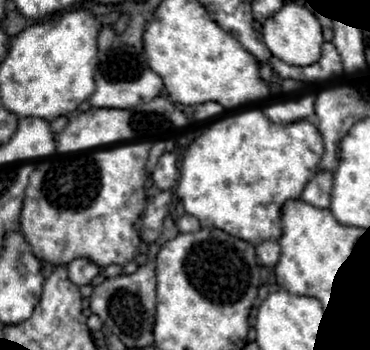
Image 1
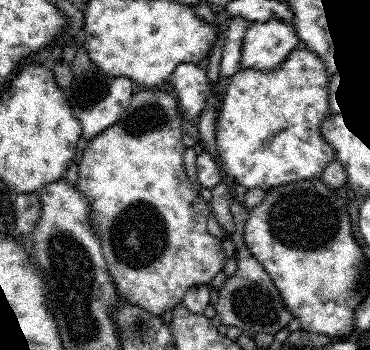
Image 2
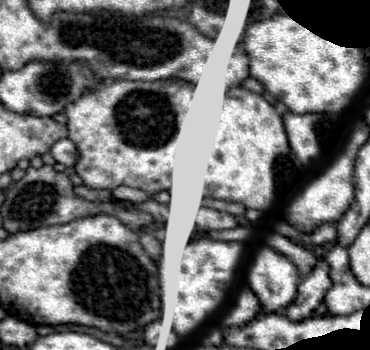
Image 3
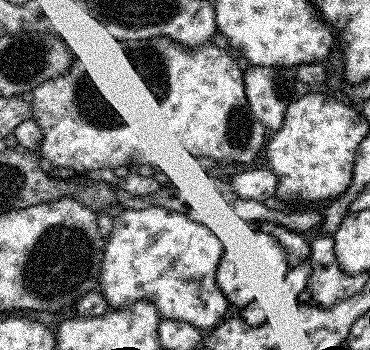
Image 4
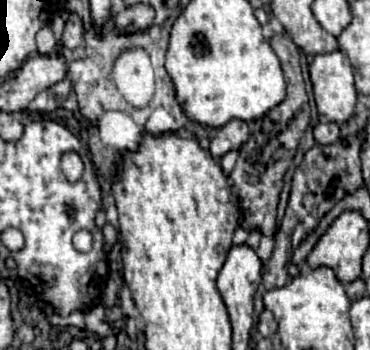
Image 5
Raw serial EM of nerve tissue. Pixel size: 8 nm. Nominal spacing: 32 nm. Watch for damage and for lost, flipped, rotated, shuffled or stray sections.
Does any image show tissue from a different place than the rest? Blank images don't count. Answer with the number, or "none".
5

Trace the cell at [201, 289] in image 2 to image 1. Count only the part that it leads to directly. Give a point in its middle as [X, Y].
[83, 271]

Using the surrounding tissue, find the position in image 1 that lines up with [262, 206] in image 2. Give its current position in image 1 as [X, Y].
[191, 235]

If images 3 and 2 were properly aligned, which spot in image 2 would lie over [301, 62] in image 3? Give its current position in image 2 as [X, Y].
[32, 139]

